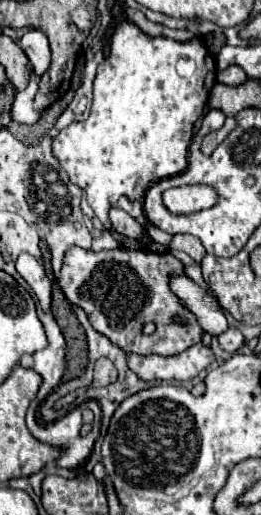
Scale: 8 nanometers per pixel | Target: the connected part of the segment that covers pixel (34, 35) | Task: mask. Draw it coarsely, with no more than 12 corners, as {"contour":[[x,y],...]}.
{"contour":[[31,29],[19,45],[43,75],[51,61],[47,35]]}

